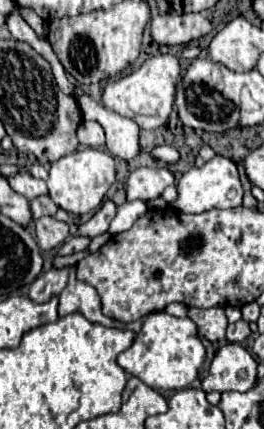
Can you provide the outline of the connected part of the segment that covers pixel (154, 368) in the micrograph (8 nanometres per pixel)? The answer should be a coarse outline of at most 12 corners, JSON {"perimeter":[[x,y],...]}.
{"perimeter":[[145,318],[117,364],[155,390],[187,388],[205,362],[191,318]]}

